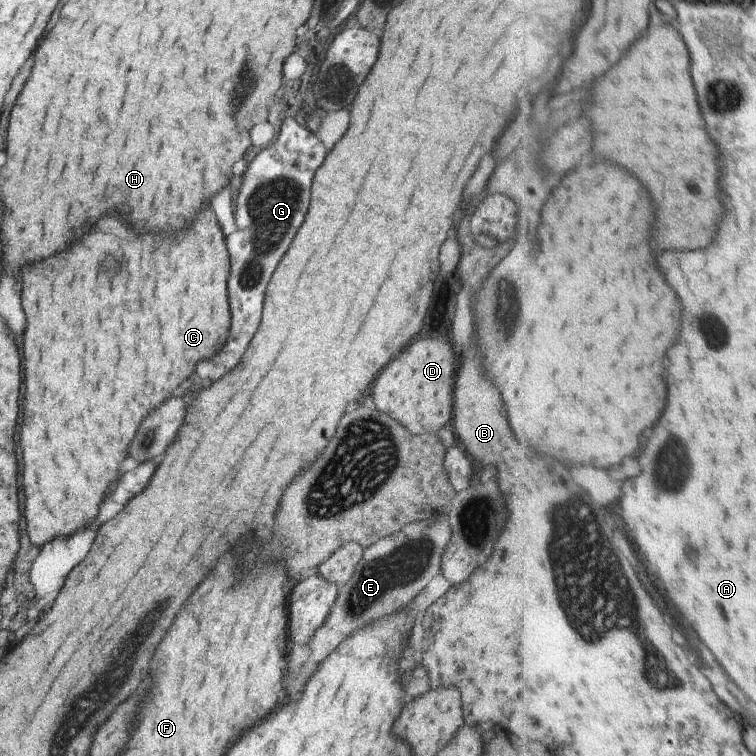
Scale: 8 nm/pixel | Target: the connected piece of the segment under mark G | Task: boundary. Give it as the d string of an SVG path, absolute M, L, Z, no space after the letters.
M282 116L281 121L277 140L250 162L235 198L235 232L224 240L230 264L226 280L230 327L223 350L203 364L197 364L195 371L199 383L207 383L207 378L211 382L219 380L243 356L261 318L261 302L269 276L303 222L309 206L311 178L325 156L319 139L305 126L289 116L287 120Z

